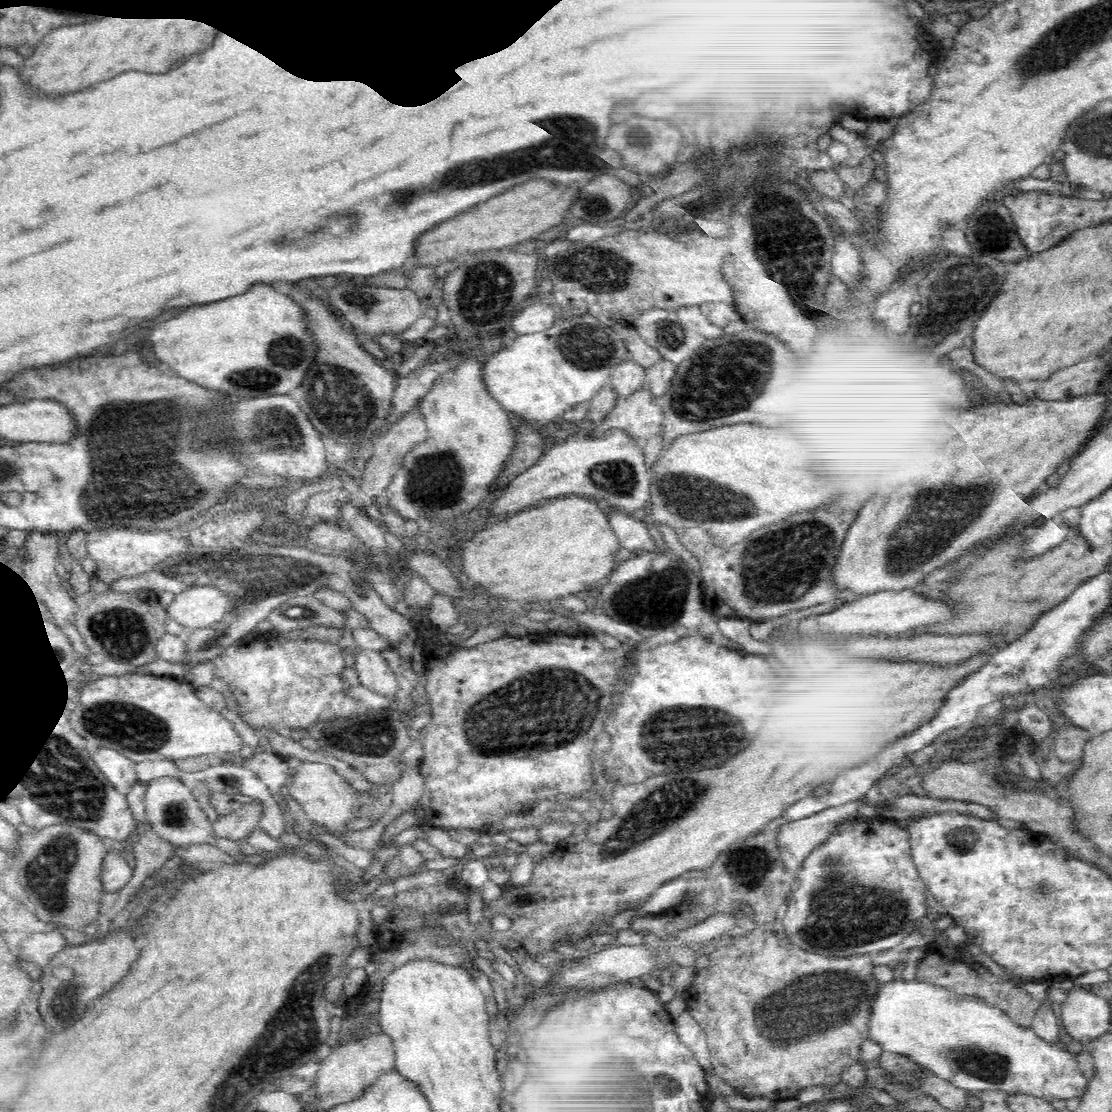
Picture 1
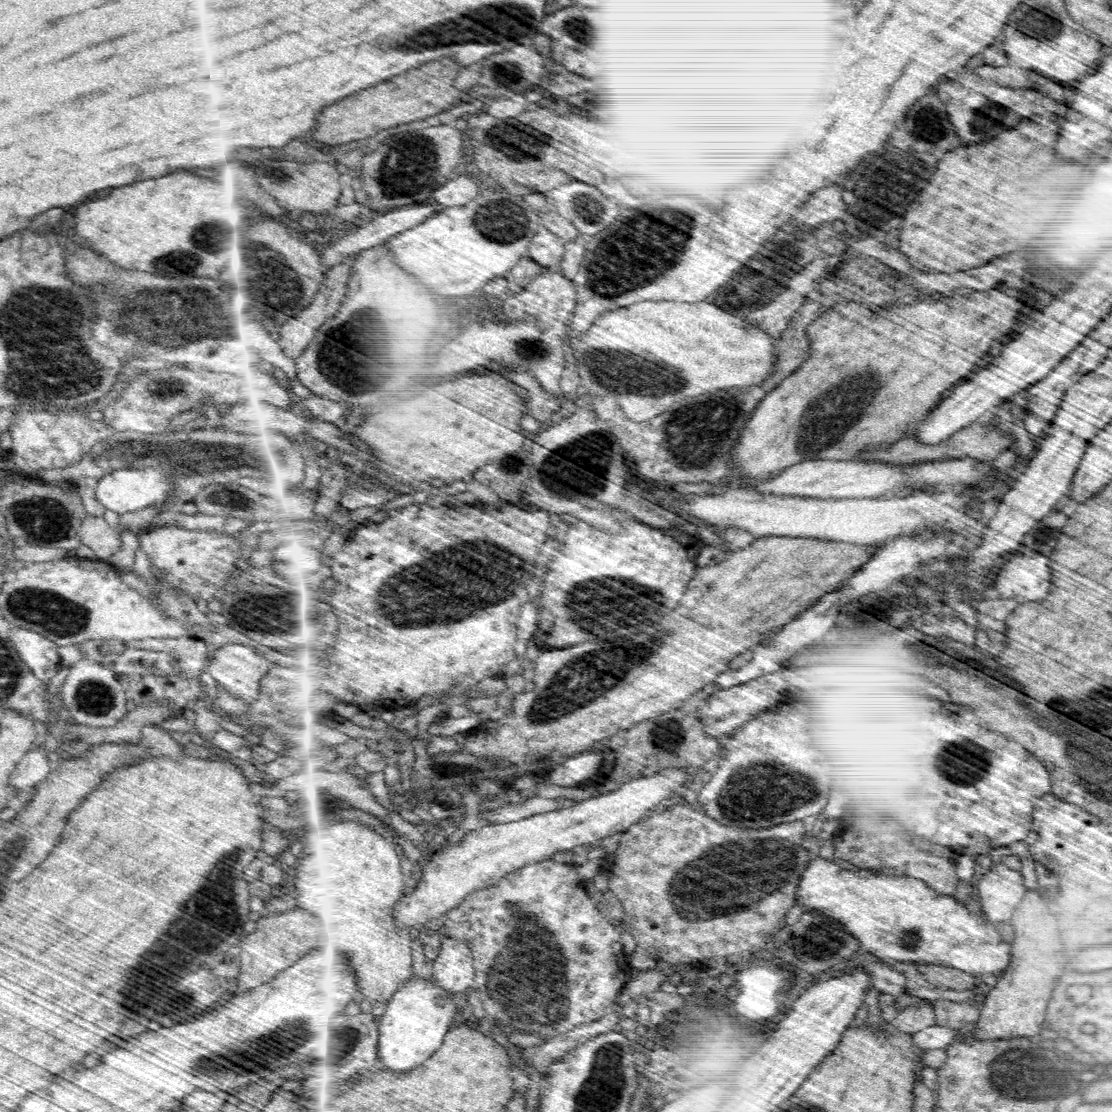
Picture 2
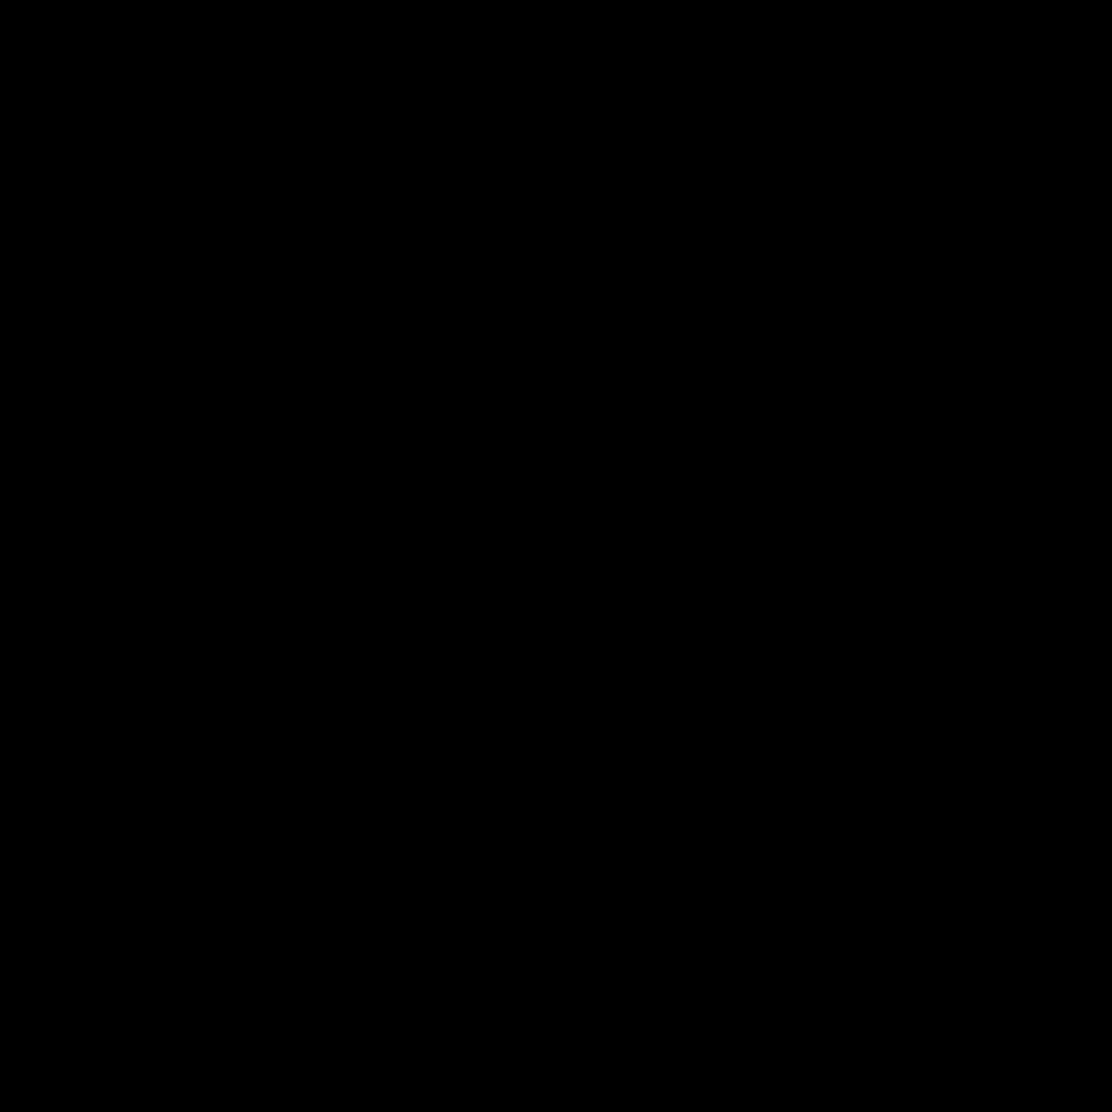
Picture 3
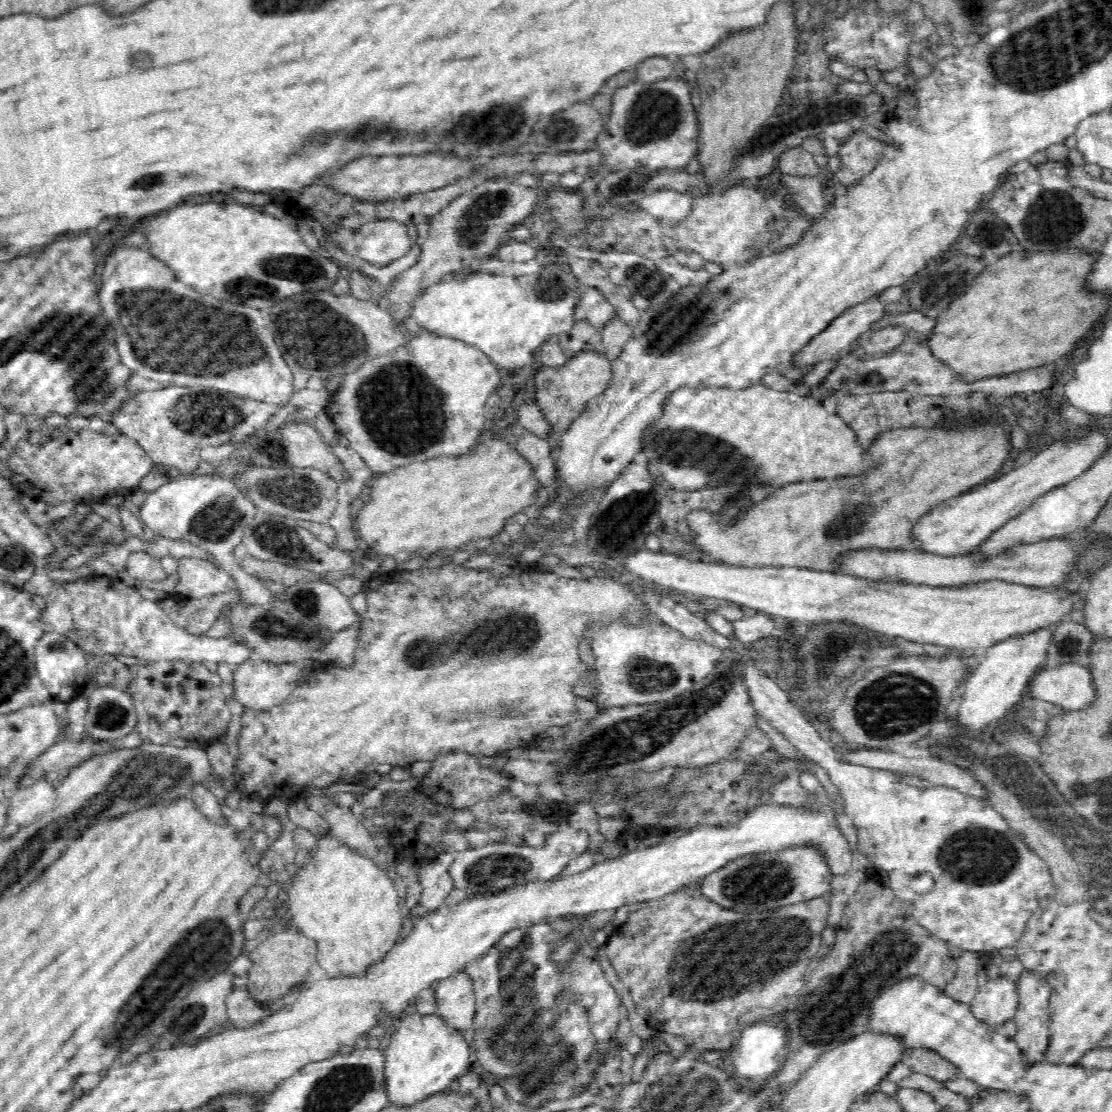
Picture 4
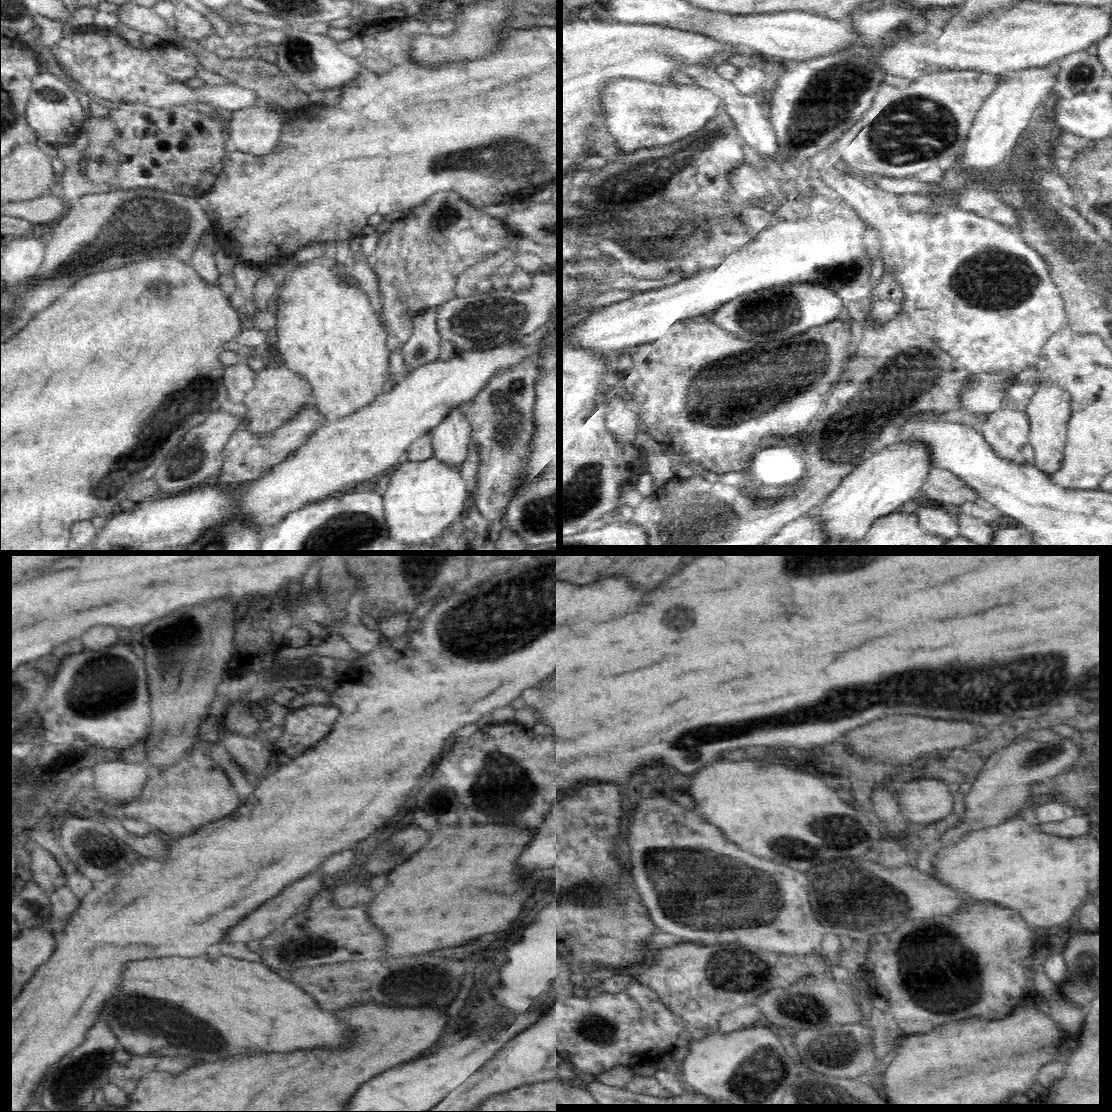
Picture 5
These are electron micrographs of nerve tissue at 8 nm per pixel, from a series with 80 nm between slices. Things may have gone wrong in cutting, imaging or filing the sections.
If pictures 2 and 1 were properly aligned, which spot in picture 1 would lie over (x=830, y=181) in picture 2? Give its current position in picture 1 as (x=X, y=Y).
(x=895, y=296)

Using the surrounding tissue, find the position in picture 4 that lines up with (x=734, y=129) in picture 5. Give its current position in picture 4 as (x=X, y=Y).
(x=736, y=687)

